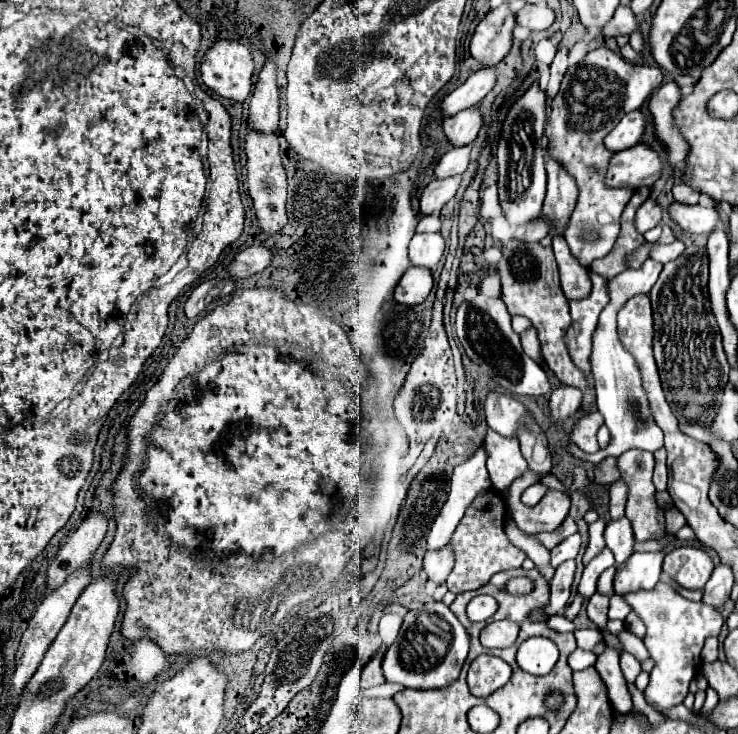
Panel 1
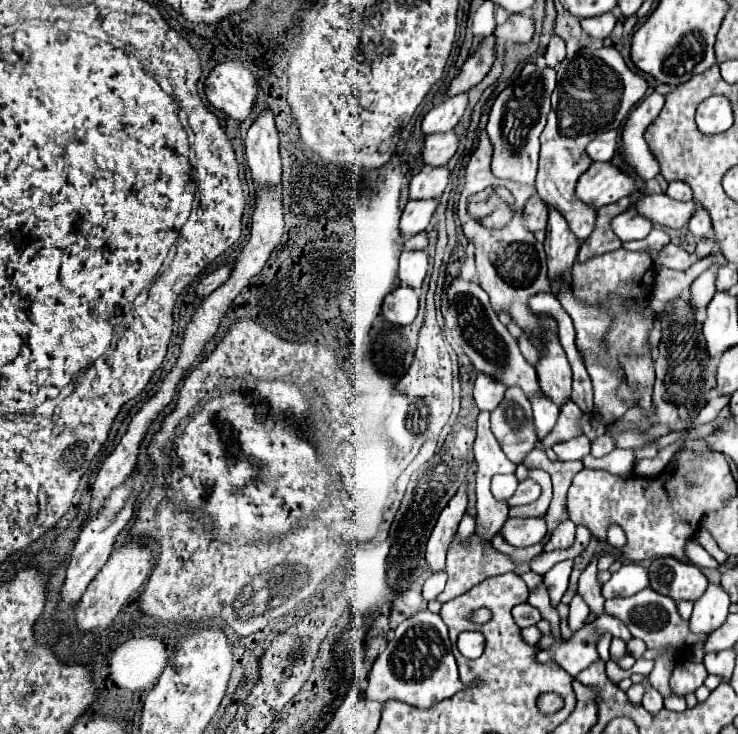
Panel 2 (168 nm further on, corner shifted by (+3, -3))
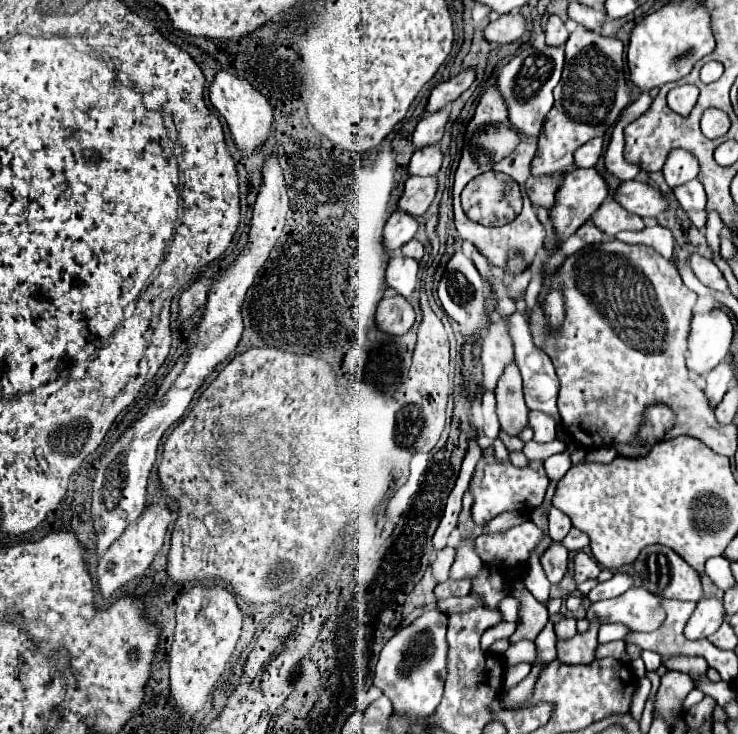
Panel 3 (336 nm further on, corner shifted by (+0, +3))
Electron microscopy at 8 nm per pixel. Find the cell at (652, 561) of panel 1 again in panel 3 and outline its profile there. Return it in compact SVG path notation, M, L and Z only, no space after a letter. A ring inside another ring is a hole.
M617 571L609 581L605 583L599 583L597 587L593 587L589 591L589 601L595 603L595 601L601 601L601 599L611 599L611 597L619 597L623 595L627 589L631 589L635 585L633 581L633 575L629 573L623 573L623 571Z

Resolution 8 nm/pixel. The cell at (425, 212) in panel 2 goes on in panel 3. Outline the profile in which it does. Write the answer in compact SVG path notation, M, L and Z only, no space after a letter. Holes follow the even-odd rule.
M397 209L389 217L389 221L385 225L385 231L383 231L383 241L385 241L387 251L401 249L407 241L411 241L415 237L417 229L419 229L419 219L415 219L409 213L403 213L401 209Z

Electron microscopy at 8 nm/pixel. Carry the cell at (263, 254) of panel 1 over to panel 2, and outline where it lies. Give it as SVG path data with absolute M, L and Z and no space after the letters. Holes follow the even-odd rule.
M226 265L226 267L218 267L218 269L214 269L212 273L208 273L206 277L202 277L202 281L200 281L198 287L196 287L196 295L198 295L200 299L208 297L212 291L216 291L216 289L228 279L230 271L232 271L232 265Z

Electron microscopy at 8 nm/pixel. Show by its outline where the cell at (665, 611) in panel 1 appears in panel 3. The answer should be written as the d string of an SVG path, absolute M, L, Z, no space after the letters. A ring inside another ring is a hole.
M631 587L619 597L593 603L587 611L589 617L595 617L599 623L623 623L633 631L655 631L667 615L661 597L643 587Z

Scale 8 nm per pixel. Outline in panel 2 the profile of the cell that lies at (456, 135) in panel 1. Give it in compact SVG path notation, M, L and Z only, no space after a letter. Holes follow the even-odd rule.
M454 131L430 135L424 139L422 149L422 163L428 167L444 167L452 159L452 155L458 149L458 139Z

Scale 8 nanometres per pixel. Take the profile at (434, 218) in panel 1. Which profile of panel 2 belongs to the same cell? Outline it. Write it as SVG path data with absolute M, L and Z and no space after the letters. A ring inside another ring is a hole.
M418 233L418 235L414 235L414 237L410 237L410 239L406 239L406 243L404 243L404 249L412 249L412 251L424 251L428 247L428 235L426 233Z

